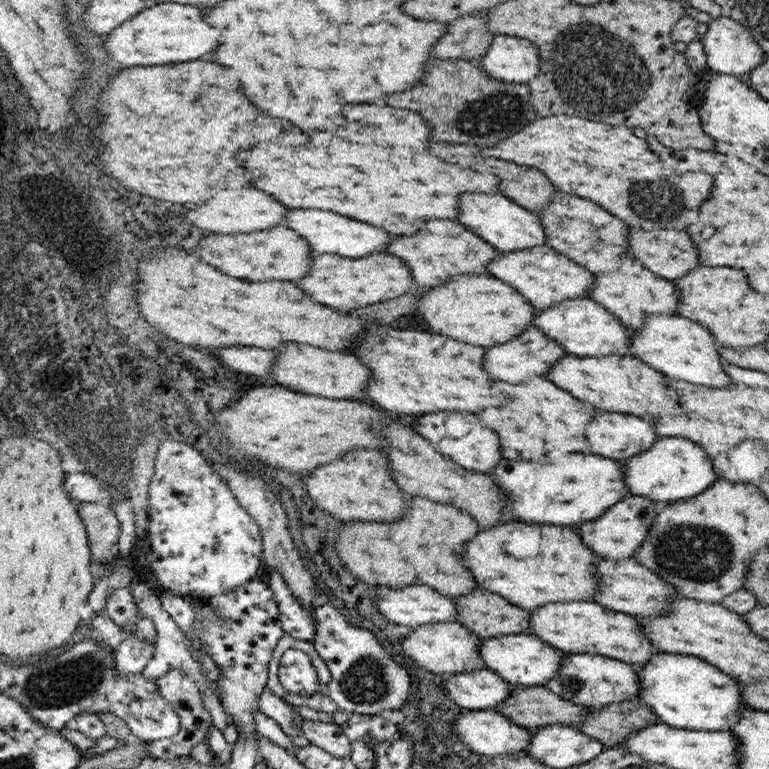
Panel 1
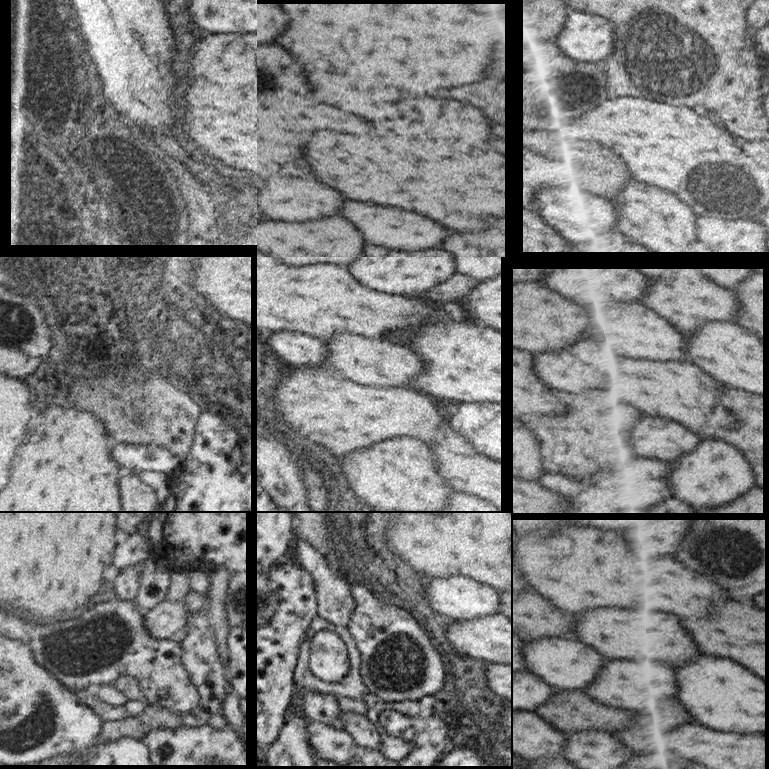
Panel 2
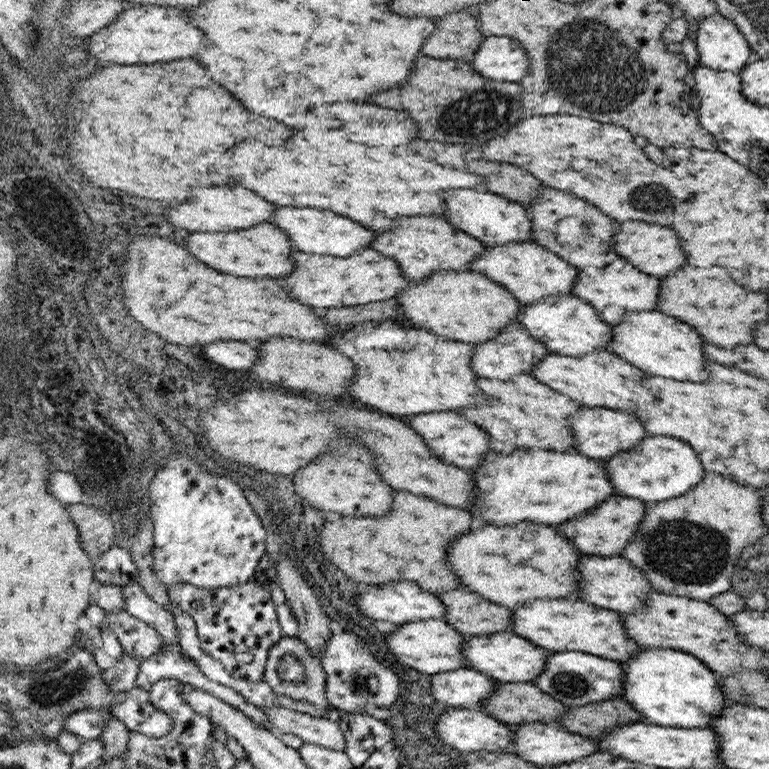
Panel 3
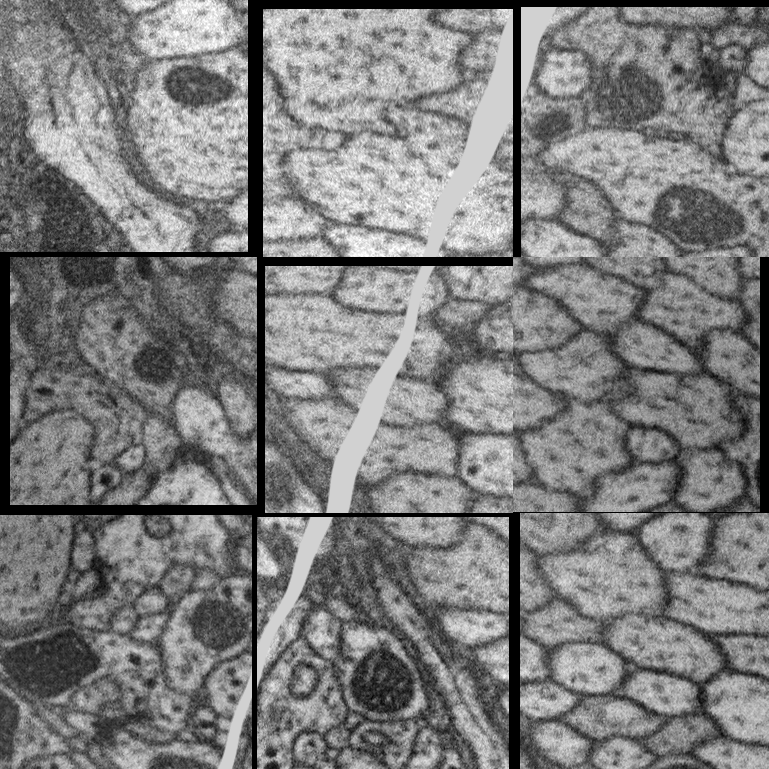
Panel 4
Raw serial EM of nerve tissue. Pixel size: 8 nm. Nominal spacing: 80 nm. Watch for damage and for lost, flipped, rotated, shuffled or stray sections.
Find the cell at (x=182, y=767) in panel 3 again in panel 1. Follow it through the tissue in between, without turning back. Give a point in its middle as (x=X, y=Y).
(x=182, y=691)

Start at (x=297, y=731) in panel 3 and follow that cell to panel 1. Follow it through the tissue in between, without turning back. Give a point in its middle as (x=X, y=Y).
(x=328, y=736)

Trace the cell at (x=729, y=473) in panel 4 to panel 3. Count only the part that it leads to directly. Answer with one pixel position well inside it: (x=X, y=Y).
(x=661, y=468)

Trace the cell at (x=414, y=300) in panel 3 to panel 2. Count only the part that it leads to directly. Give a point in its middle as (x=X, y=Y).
(x=529, y=316)

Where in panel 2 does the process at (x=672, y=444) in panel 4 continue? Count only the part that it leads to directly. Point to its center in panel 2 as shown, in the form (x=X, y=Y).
(x=658, y=439)

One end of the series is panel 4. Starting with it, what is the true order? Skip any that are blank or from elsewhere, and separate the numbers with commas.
4, 2, 1, 3

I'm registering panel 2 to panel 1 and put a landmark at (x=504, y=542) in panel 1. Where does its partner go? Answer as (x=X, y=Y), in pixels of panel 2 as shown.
(x=535, y=542)

